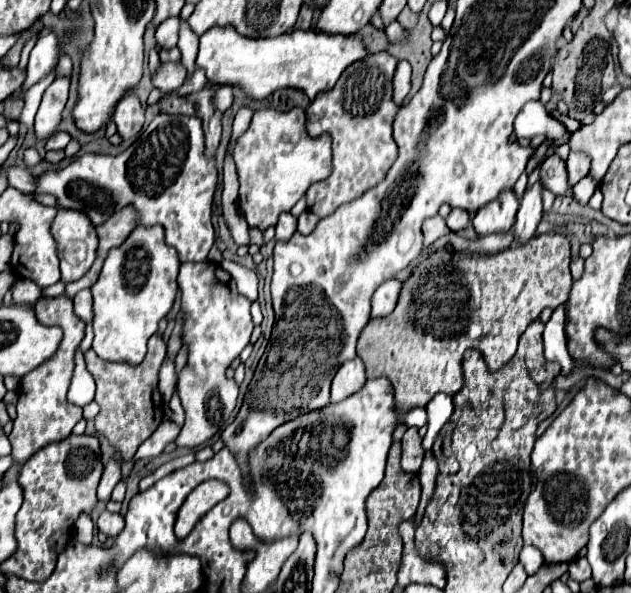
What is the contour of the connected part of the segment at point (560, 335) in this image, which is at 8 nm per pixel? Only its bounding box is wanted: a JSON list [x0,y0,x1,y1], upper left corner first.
[543,305,573,375]

